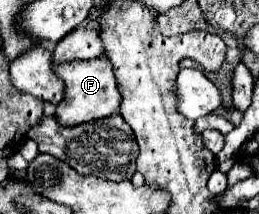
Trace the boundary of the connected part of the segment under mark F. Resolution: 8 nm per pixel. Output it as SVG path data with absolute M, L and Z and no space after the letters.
M106 57L88 59L88 61L54 63L54 71L66 83L66 97L62 103L56 105L56 117L62 125L78 125L78 123L104 119L104 117L118 113L122 97L120 97L120 89L116 85L112 63Z

